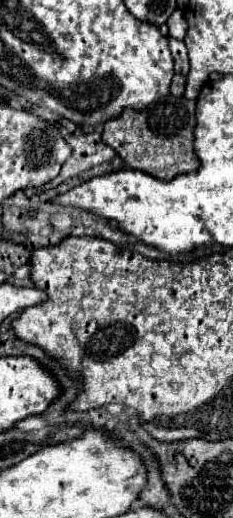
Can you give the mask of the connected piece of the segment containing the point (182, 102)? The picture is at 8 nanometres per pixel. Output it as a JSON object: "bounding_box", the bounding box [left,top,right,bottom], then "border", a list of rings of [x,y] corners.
{"bounding_box":[102,95,200,181],"border":[[[166,95],[142,111],[124,109],[118,117],[106,121],[102,139],[112,149],[116,149],[126,167],[170,181],[176,175],[190,173],[200,167],[200,159],[194,151],[194,129],[196,129],[196,101],[190,101],[184,95],[182,97]]]}

